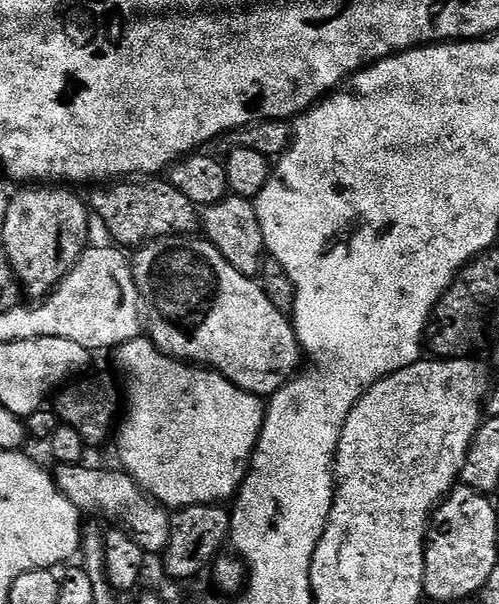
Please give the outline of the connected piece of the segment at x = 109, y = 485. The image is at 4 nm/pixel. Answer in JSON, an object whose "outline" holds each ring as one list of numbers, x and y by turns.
{"outline":[[80,463,57,464,55,468,58,490,77,507,77,511,82,514,90,512,93,516,102,516,103,519,110,520,108,522,110,525,126,529,133,541,147,554,164,553,167,538,171,534,170,509,144,492,124,470,112,472,109,468,85,467,84,463]]}

